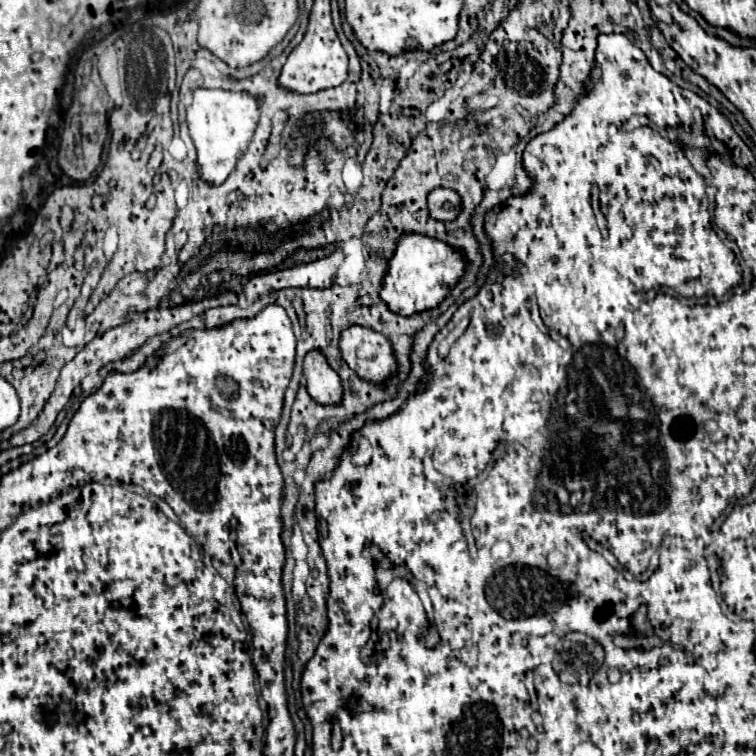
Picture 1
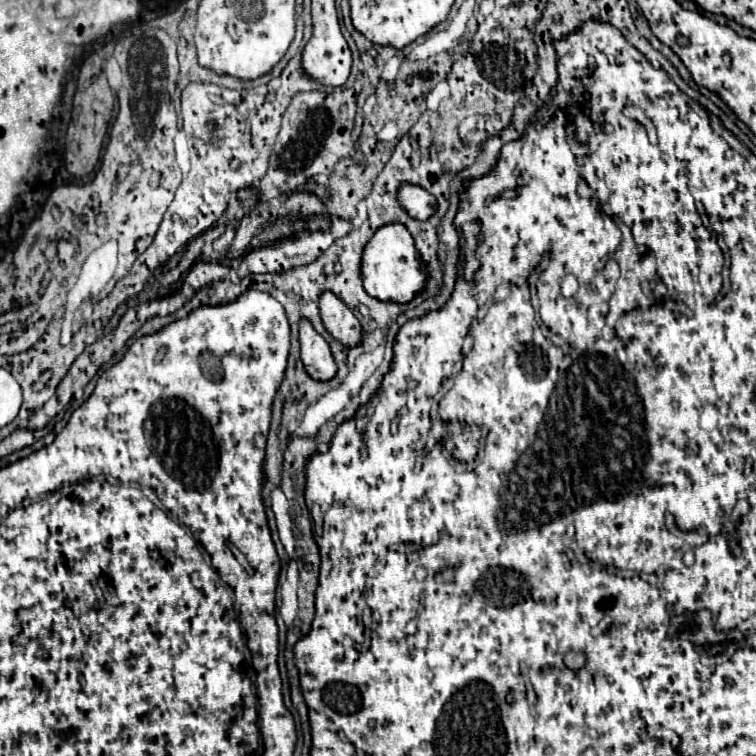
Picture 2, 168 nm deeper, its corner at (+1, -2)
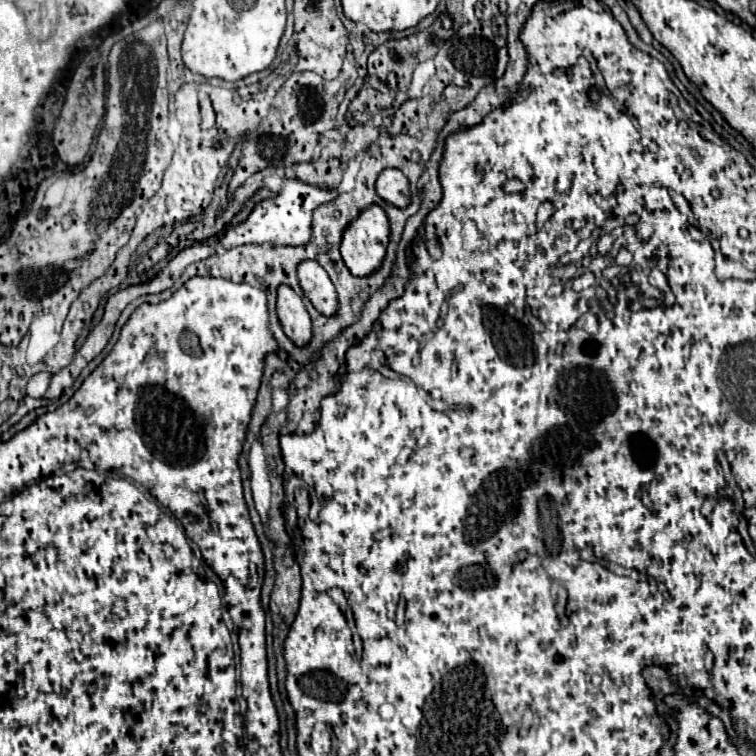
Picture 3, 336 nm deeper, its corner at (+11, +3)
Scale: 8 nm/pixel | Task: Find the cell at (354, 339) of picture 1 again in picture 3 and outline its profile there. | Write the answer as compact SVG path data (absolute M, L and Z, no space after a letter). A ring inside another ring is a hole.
M303 261L297 267L297 275L301 279L303 293L313 303L313 307L325 317L335 315L339 309L337 291L325 269L317 261Z

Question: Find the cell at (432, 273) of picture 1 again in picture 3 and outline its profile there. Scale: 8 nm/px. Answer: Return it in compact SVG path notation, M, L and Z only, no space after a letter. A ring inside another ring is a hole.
M379 205L367 207L343 233L341 257L357 277L373 275L387 255L389 219Z

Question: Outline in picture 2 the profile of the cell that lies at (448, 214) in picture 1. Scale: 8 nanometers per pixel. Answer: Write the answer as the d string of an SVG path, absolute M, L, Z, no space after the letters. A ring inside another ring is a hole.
M407 182L399 186L397 202L415 220L427 220L437 208L437 200L427 190L415 184L407 184Z

